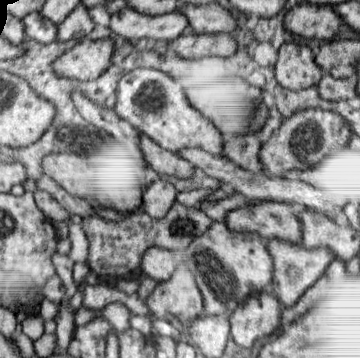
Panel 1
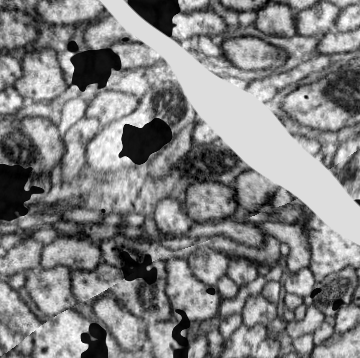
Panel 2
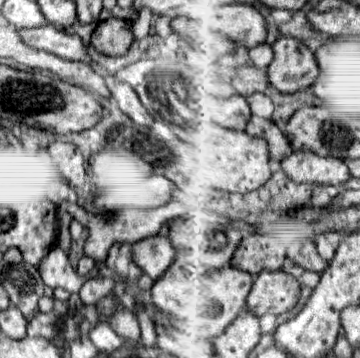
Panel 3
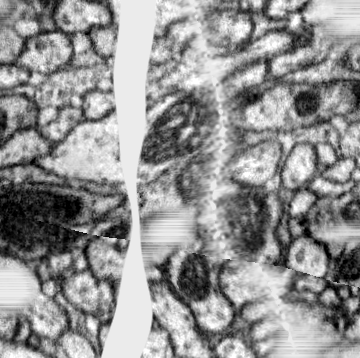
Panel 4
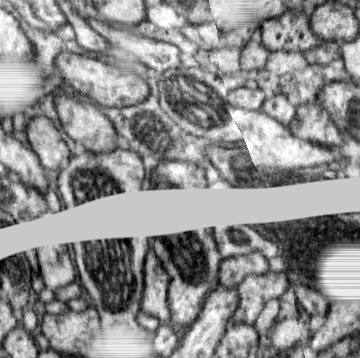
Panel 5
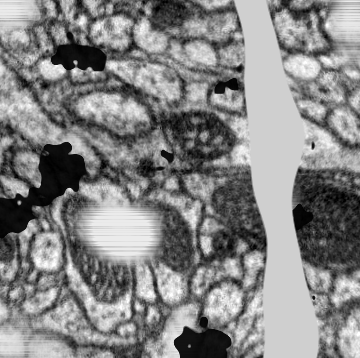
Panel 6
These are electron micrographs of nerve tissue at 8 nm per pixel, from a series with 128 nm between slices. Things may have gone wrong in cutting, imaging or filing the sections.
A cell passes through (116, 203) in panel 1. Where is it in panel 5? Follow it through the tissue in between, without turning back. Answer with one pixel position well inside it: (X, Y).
(84, 122)

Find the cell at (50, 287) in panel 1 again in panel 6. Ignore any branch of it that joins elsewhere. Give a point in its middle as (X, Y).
(46, 250)

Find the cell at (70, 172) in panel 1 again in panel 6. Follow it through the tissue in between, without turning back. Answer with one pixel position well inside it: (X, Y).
(31, 166)

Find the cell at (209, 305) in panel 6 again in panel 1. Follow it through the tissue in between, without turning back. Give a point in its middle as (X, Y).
(295, 269)

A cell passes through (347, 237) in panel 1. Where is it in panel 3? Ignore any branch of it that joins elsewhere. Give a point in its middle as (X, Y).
(303, 253)

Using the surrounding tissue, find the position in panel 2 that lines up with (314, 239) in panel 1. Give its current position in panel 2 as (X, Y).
(29, 257)

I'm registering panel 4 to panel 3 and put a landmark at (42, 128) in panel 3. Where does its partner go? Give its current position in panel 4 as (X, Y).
(320, 130)

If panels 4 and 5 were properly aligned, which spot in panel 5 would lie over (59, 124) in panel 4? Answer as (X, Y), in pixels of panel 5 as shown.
(280, 115)

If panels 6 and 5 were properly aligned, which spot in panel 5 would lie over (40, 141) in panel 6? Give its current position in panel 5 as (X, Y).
(52, 104)

